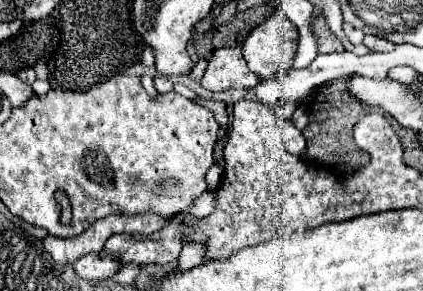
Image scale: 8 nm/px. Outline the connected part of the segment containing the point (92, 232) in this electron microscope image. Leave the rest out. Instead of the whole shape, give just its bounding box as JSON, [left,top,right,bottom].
[44,215,168,265]

